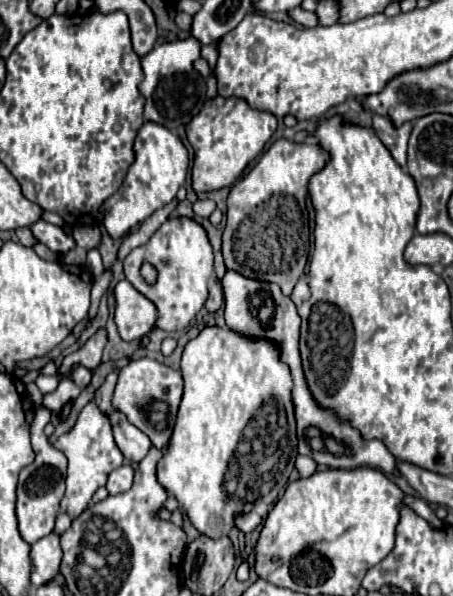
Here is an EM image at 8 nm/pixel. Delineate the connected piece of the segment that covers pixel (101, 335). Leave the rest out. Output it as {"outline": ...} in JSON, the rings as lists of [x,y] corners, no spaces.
{"outline":[[[99,330],[95,336],[91,336],[83,348],[79,348],[77,352],[64,357],[61,366],[57,371],[57,378],[61,380],[64,376],[68,376],[73,364],[83,364],[89,370],[95,370],[101,366],[101,354],[103,354],[103,346],[107,342],[107,332]]]}

